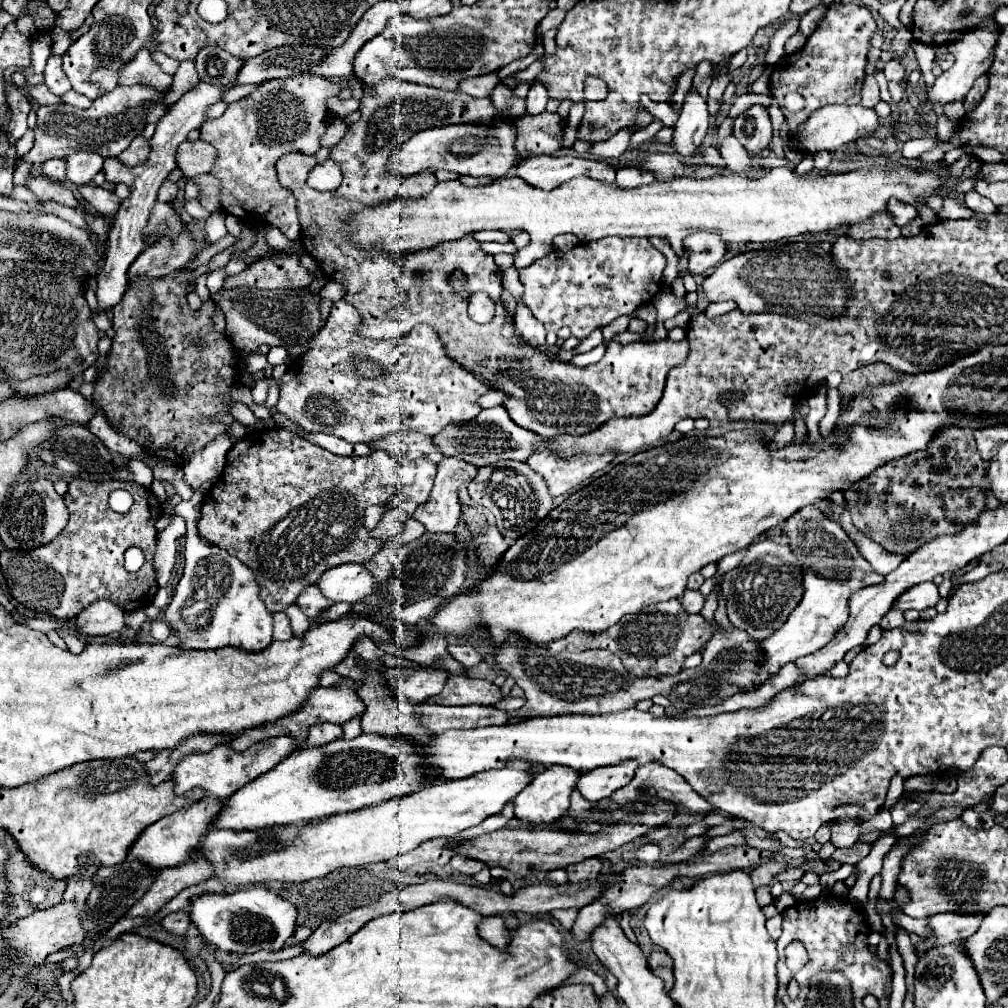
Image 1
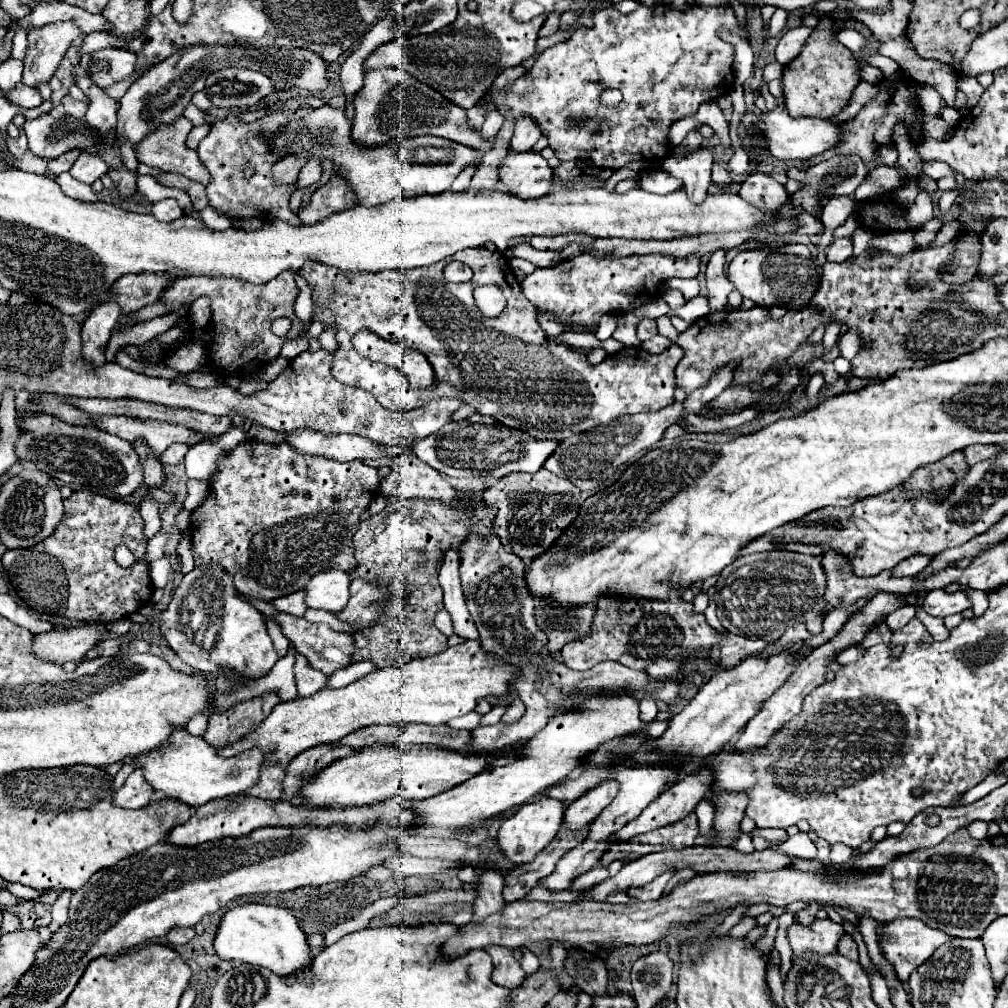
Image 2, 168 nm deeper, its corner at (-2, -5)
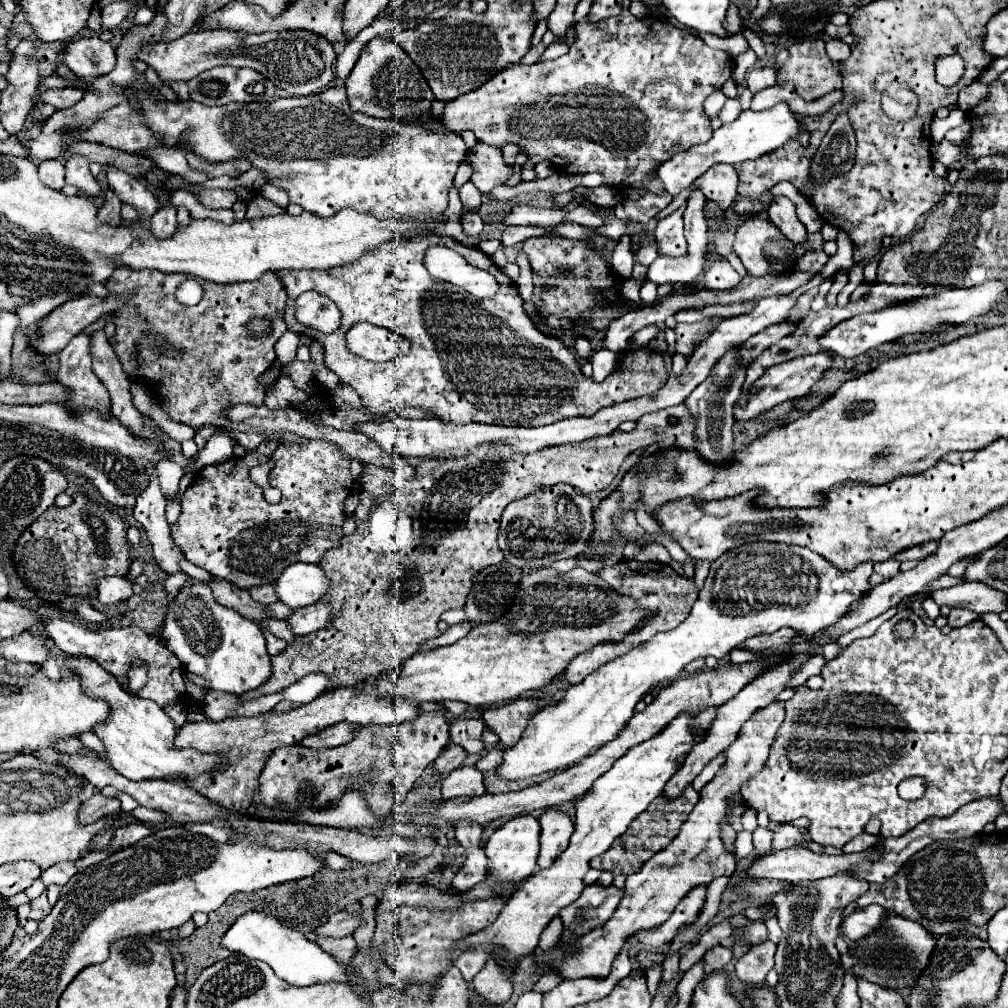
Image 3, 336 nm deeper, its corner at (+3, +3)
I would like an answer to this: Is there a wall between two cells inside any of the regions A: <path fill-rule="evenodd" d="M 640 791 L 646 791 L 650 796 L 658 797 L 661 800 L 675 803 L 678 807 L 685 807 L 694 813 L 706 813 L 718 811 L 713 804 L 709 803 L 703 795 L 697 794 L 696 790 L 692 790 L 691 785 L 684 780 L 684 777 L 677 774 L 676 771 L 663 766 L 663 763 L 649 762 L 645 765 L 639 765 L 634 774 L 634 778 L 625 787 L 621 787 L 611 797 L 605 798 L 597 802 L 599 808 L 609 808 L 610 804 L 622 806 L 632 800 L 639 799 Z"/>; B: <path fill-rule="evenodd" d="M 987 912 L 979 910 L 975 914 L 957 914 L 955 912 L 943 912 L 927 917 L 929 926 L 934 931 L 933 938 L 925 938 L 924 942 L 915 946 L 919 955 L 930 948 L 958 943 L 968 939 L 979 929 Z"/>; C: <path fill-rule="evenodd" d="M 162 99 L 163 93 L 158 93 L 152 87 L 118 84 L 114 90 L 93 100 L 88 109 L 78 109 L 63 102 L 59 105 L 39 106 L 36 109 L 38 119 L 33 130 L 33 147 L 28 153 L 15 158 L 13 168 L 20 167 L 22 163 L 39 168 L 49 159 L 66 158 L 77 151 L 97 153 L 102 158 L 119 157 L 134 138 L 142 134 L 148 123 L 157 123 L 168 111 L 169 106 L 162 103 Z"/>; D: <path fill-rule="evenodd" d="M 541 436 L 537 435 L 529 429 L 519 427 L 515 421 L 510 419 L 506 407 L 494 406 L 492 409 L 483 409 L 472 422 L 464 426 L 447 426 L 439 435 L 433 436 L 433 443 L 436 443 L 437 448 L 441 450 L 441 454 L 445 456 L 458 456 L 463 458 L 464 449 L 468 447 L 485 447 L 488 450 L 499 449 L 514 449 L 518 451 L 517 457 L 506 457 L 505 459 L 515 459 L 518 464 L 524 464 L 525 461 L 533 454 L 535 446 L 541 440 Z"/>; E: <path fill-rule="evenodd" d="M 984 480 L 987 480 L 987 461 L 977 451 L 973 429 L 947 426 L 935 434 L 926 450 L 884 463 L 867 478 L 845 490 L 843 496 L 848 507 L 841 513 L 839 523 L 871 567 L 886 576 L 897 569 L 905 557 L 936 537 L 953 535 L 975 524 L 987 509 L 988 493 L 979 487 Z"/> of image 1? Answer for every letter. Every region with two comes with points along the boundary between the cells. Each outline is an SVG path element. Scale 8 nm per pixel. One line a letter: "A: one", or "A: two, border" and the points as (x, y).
A: one
B: one
C: one
D: one
E: two, border (847, 509), (851, 522), (865, 535), (888, 551), (901, 554), (904, 557)

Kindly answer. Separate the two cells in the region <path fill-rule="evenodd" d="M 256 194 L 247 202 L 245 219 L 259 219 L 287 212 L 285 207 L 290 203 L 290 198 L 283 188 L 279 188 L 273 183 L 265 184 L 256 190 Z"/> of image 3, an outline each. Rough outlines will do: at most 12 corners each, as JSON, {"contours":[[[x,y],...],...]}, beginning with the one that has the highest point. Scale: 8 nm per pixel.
{"contours":[[[265,184],[256,194],[284,207],[290,203],[287,191]],[[261,195],[247,203],[245,219],[277,216],[287,212],[284,206]]]}

